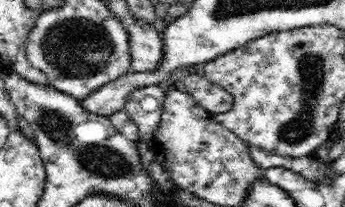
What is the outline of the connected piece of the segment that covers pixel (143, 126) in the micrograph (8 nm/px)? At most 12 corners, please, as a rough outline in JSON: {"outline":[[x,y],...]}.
{"outline":[[134,89],[124,110],[147,142],[158,129],[166,93]]}

